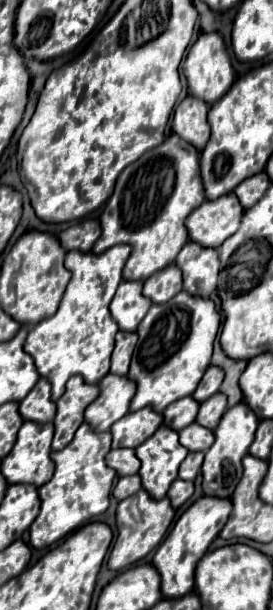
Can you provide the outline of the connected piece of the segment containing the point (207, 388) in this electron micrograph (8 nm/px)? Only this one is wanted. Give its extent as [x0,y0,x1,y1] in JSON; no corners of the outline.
[192,366,224,402]

